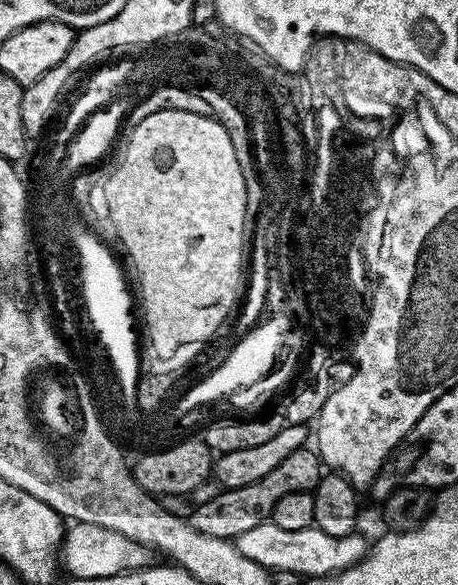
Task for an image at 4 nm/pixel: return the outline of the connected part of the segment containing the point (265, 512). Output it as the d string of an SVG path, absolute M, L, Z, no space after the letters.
M302 449L296 451L291 453L291 457L286 457L284 461L279 461L279 465L275 465L275 469L271 469L271 473L267 473L267 477L263 477L251 485L225 489L217 497L212 498L211 501L194 506L190 510L190 515L187 515L187 522L199 533L205 533L207 537L219 537L220 539L236 541L239 533L247 533L247 529L255 529L255 525L266 522L272 516L276 503L282 497L287 497L287 493L295 493L296 491L313 492L319 485L322 474L323 464L316 450Z

